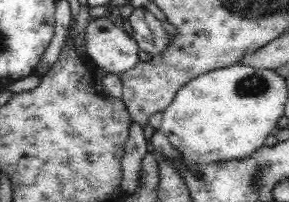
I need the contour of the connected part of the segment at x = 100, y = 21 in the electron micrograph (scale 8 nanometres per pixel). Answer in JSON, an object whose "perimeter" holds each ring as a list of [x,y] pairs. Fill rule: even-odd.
{"perimeter":[[[98,17],[92,19],[86,29],[86,59],[110,75],[120,77],[132,71],[146,57],[138,47],[138,41],[126,33],[116,19]]]}

